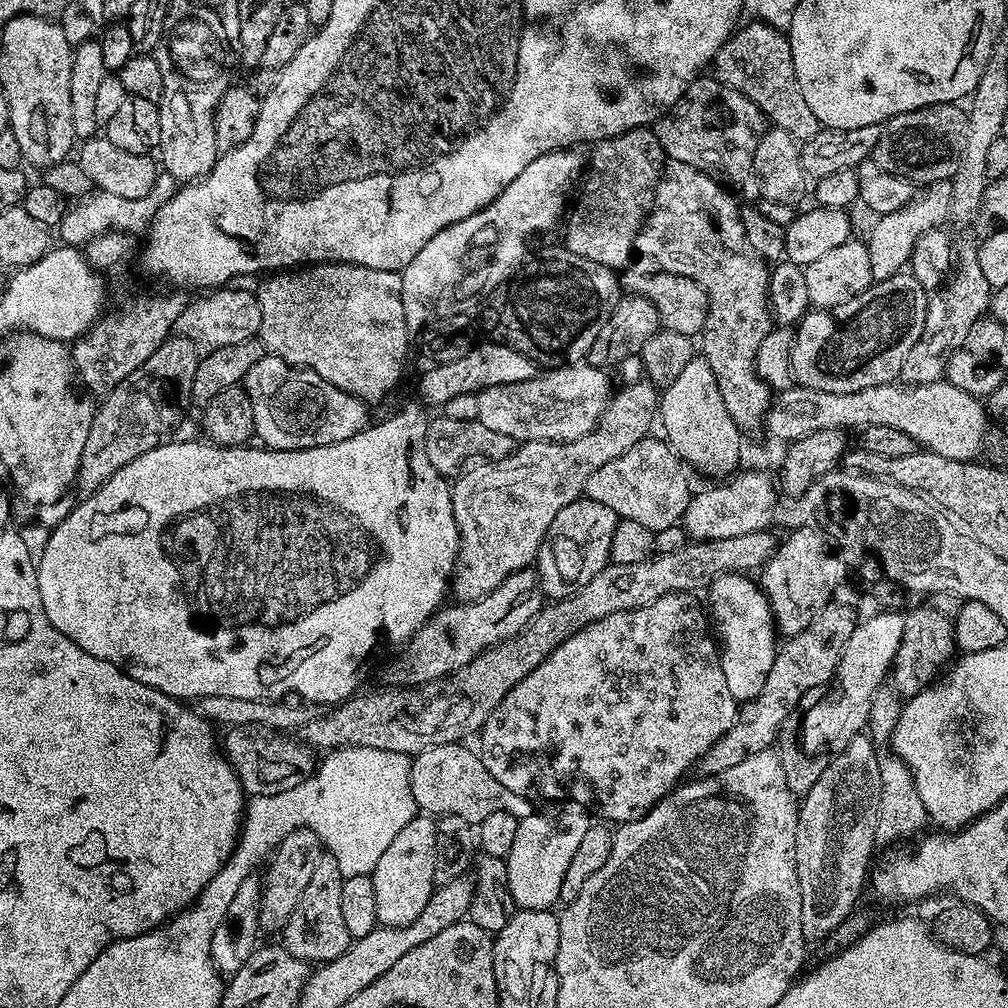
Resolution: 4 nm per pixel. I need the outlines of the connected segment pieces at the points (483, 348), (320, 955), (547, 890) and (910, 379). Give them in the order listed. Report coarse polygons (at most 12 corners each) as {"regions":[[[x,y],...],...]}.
{"regions":[[[477,343],[458,362],[429,367],[419,399],[526,382],[538,366],[509,344]],[[318,858],[282,929],[291,956],[319,966],[347,952],[345,879]],[[557,801],[519,820],[505,857],[523,911],[560,900],[591,828],[589,807]],[[976,248],[929,295],[926,326],[899,379],[933,384],[970,326],[989,311],[993,288]]]}

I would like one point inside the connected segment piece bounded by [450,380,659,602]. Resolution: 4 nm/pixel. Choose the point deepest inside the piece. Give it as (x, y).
(503, 507)

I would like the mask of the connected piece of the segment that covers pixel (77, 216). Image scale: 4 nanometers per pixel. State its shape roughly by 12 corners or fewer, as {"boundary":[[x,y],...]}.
{"boundary":[[157,175],[140,200],[92,190],[69,203],[58,225],[65,245],[104,232],[136,234],[172,197]]}

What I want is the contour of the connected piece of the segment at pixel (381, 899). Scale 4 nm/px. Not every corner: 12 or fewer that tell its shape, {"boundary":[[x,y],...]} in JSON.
{"boundary":[[437,821],[406,822],[370,874],[377,925],[422,914]]}

